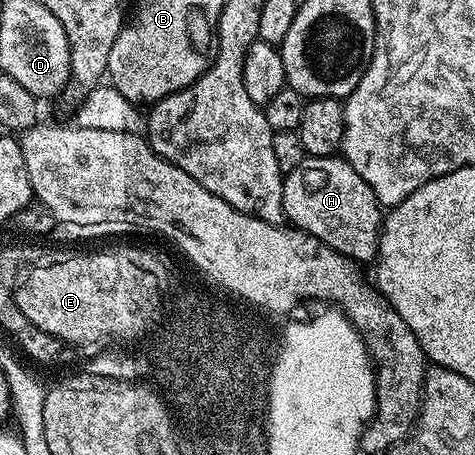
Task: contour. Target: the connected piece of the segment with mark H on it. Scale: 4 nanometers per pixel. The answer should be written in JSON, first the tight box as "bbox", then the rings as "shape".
{"bbox":[282,156,380,262],"shape":[[[341,156],[307,157],[282,179],[282,211],[285,220],[295,230],[301,231],[317,241],[322,241],[330,249],[355,262],[370,261],[374,257],[374,232],[378,229],[378,209],[380,202],[374,192],[360,179],[358,172]]]}

